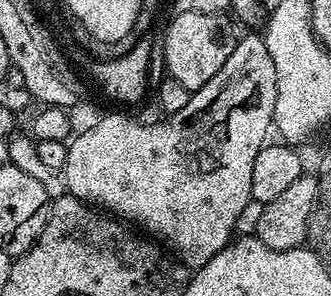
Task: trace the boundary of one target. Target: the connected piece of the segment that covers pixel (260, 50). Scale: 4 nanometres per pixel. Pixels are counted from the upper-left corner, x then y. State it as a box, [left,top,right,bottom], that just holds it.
[63,32,277,272]

